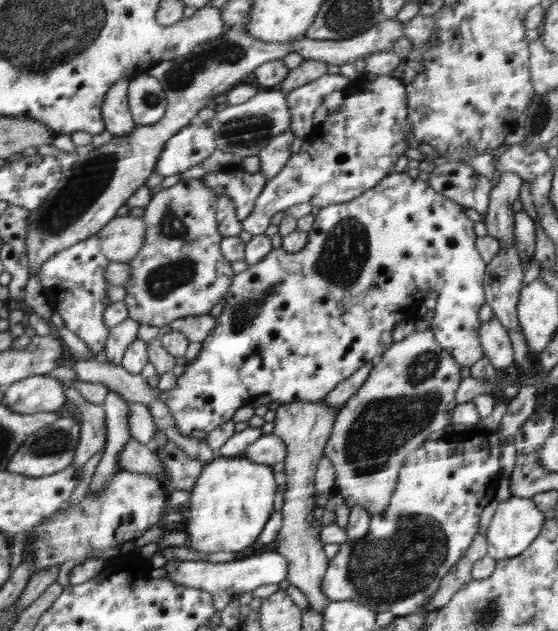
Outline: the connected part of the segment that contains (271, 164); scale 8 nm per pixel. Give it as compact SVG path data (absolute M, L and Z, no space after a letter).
M287 130L272 138L267 146L259 151L259 171L267 177L267 180L273 178L289 160L292 155L291 144L295 137L296 134L293 131Z

